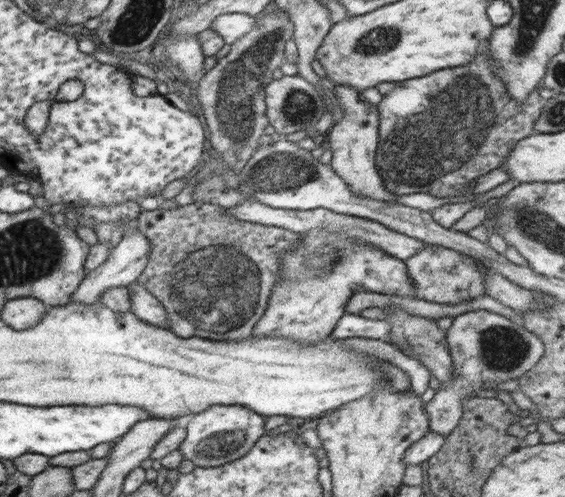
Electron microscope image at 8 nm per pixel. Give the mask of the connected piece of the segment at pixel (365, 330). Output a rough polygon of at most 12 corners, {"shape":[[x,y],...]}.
{"shape":[[343,314],[330,336],[391,340],[391,325]]}

